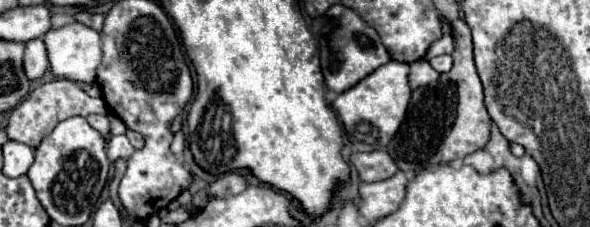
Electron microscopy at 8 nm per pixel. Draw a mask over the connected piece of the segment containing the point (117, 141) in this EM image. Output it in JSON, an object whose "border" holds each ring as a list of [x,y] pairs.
{"border":[[[111,136],[109,144],[107,144],[107,156],[111,162],[115,162],[117,158],[129,158],[135,152],[135,148],[131,146],[131,142],[127,140],[127,136]]]}

